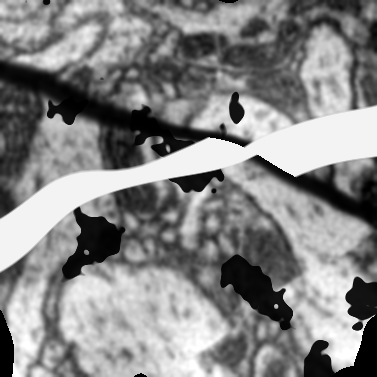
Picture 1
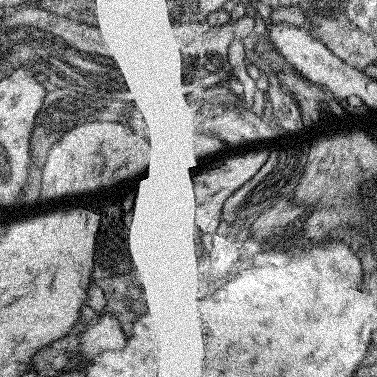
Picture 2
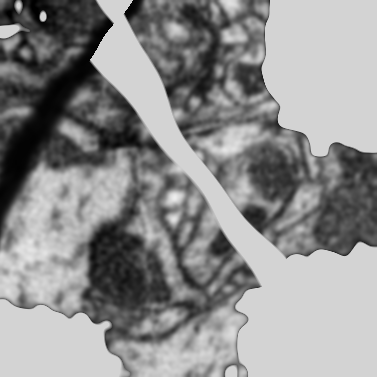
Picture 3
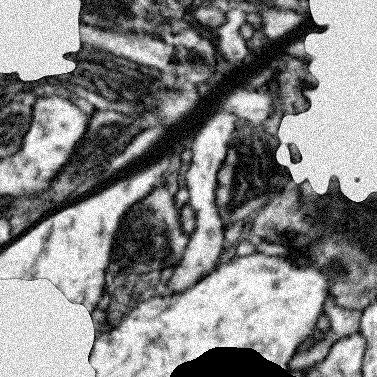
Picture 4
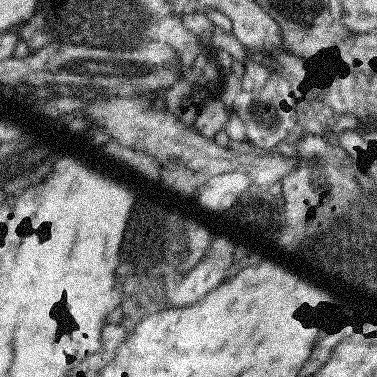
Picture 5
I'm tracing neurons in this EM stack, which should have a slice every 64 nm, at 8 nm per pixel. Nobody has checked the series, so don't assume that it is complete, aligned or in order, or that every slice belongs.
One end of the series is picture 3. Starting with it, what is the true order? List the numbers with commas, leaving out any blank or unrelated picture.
3, 5, 4, 2, 1

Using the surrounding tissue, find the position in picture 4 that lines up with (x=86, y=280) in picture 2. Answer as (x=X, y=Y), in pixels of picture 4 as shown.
(x=95, y=274)

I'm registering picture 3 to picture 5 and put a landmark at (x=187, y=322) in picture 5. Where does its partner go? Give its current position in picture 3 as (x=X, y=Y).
(x=163, y=343)

